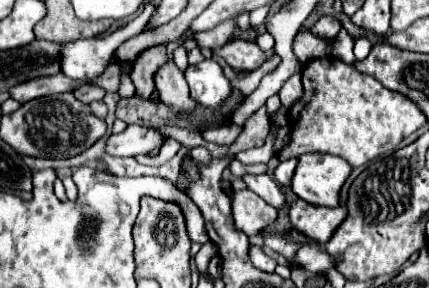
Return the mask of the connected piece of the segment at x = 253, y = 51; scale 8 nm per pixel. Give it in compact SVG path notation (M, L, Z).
M234 38L222 50L214 50L214 54L222 56L236 72L252 72L260 68L266 58L272 56L272 50L264 52L256 42Z

